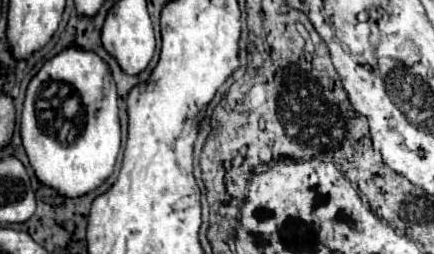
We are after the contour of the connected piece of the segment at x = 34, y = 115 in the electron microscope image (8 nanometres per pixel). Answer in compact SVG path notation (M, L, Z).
M68 47L44 63L28 85L20 119L22 143L42 185L74 199L98 189L114 173L120 151L116 99L110 69L96 53Z

